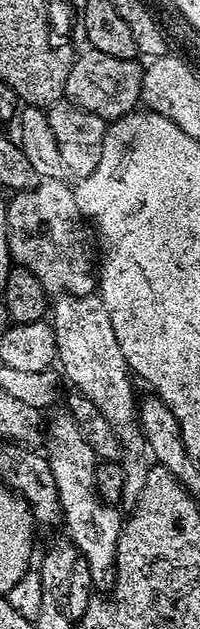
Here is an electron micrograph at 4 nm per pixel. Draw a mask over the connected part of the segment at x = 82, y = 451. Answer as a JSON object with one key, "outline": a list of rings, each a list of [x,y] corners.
{"outline":[[[62,412],[55,419],[48,421],[45,434],[51,438],[49,451],[53,479],[56,480],[57,493],[63,508],[62,525],[67,526],[66,537],[85,556],[86,566],[91,569],[95,584],[115,580],[115,557],[118,554],[118,537],[124,526],[124,515],[119,515],[114,505],[104,502],[99,490],[95,487],[95,463],[97,457],[93,449],[85,442],[81,434],[79,421],[69,412]]]}

